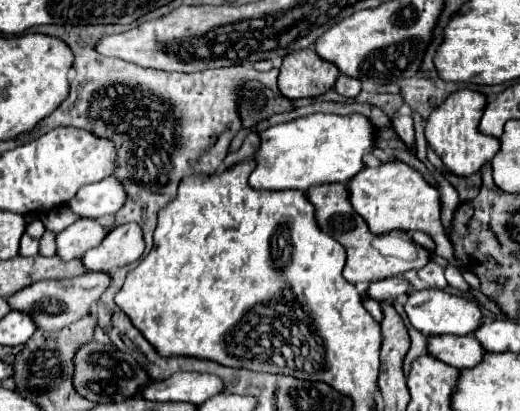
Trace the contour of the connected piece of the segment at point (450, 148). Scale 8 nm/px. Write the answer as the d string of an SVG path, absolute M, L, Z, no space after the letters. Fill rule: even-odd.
M458 89L442 105L438 105L426 121L426 141L438 153L442 163L460 177L468 177L476 173L500 149L500 141L492 135L484 135L478 127L484 115L486 103L488 103L488 97L484 93L472 91L472 89Z

